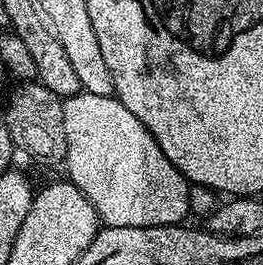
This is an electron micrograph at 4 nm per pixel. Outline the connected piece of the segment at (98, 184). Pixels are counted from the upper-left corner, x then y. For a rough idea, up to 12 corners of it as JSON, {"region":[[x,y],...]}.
{"region":[[116,95],[62,99],[67,179],[115,226],[181,224],[191,185]]}

